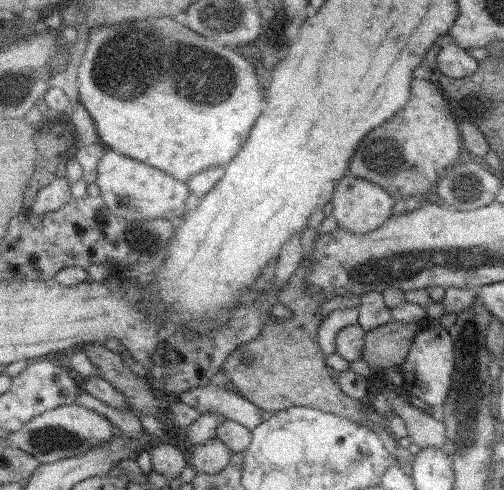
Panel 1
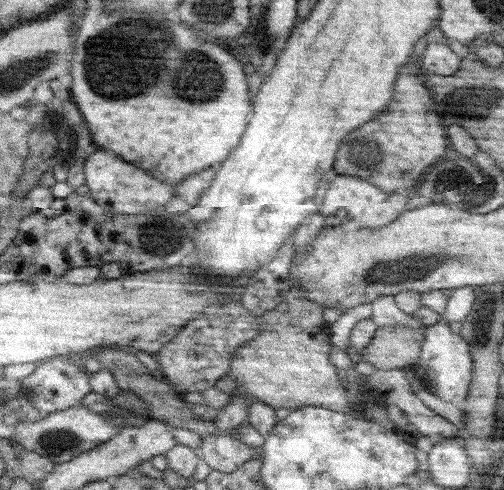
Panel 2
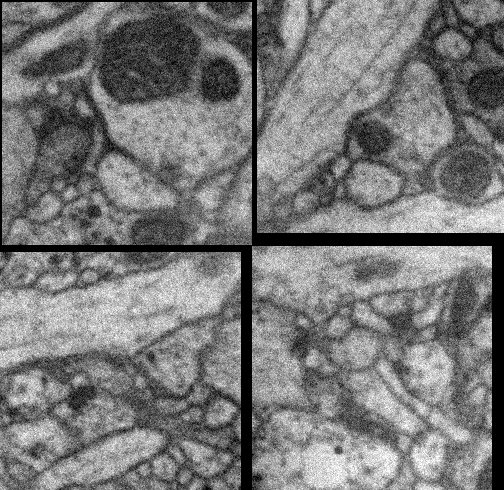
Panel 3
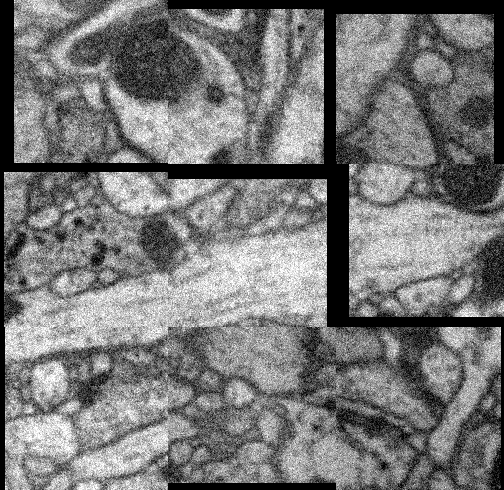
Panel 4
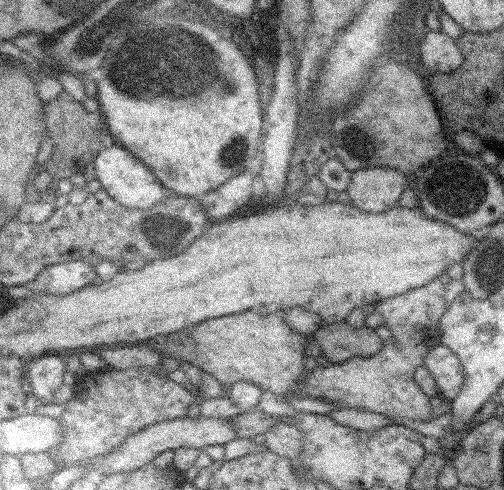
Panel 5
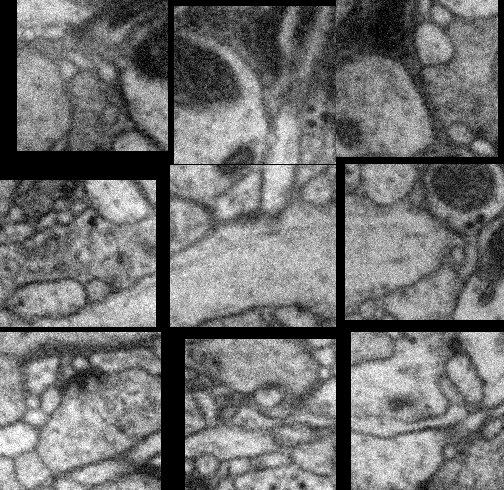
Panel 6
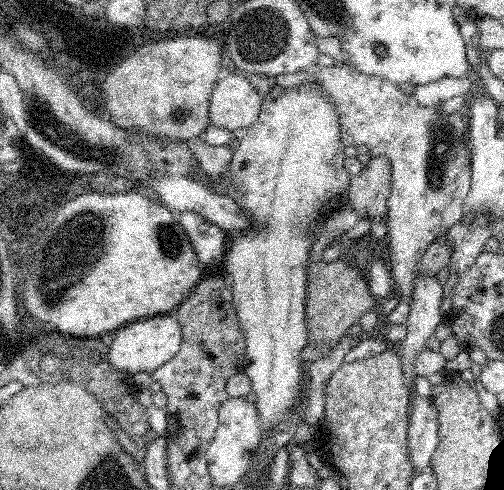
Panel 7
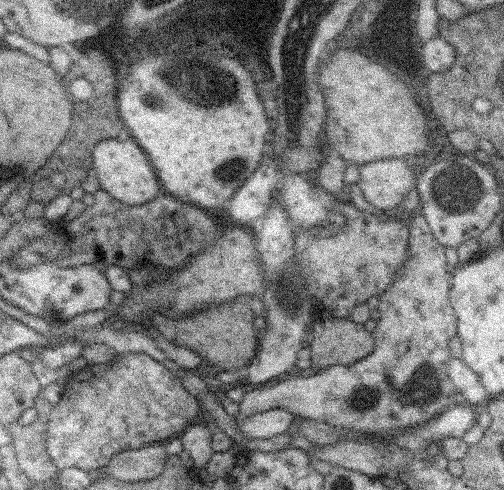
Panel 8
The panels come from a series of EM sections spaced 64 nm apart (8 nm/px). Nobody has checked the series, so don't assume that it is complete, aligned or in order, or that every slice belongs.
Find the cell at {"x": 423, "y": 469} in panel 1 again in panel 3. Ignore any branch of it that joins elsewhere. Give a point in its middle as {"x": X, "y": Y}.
{"x": 428, "y": 458}

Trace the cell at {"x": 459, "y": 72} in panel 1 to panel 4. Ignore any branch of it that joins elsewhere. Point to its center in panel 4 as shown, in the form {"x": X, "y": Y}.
{"x": 430, "y": 69}

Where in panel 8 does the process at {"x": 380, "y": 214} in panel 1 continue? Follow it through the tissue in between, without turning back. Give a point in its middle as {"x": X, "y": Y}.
{"x": 386, "y": 184}

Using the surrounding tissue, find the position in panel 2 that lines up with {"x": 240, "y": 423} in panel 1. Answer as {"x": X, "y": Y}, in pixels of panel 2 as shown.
{"x": 251, "y": 423}

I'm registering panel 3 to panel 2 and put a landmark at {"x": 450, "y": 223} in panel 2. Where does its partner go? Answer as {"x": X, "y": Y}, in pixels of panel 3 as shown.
{"x": 444, "y": 210}

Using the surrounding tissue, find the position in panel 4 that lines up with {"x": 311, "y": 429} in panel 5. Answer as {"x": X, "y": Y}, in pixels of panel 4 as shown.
{"x": 310, "y": 422}

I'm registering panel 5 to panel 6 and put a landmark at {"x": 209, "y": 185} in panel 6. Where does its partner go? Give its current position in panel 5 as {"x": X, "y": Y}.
{"x": 207, "y": 183}

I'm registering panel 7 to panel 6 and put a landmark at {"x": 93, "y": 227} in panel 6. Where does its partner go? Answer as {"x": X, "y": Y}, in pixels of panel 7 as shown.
{"x": 173, "y": 374}

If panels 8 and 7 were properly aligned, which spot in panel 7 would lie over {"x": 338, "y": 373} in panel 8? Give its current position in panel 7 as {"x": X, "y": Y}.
{"x": 400, "y": 203}

